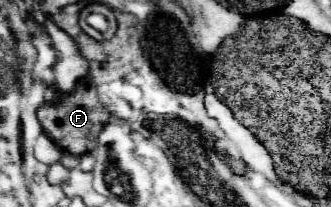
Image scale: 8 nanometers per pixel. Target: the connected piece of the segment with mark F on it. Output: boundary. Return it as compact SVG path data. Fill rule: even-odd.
M78 89L76 93L64 95L60 99L60 103L38 109L38 119L40 119L40 125L44 127L44 131L56 141L56 145L60 149L74 153L74 155L84 155L94 149L98 133L110 121L110 113L98 101L98 95L80 95L80 89Z

